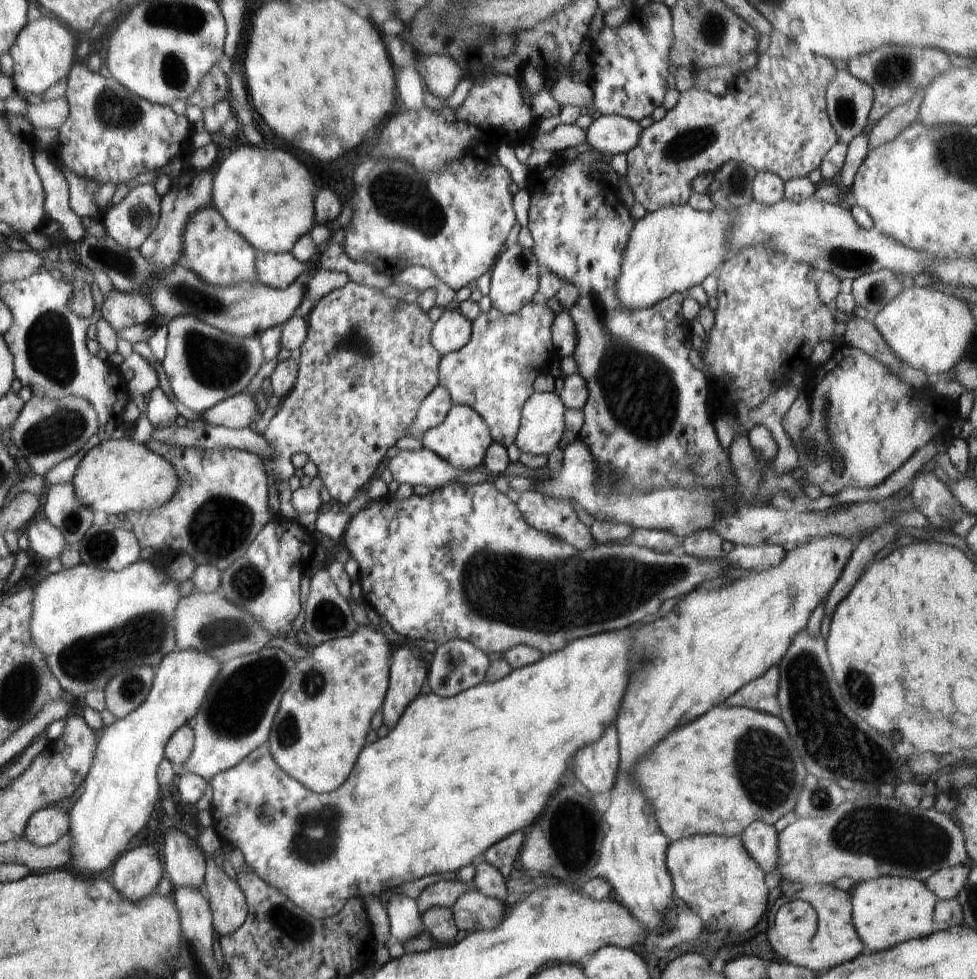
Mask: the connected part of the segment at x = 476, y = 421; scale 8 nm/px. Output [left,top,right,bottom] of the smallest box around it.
[420,404,493,471]

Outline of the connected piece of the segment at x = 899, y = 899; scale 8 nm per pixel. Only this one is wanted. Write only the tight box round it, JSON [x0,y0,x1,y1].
[850,875,937,952]

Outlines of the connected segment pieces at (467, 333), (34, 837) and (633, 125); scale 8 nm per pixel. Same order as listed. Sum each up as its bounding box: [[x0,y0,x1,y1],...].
[[430,305,472,355],[24,805,69,847],[585,114,642,157]]

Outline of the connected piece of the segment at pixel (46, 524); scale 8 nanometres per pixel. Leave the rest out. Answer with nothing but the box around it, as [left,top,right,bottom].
[28,521,68,561]

